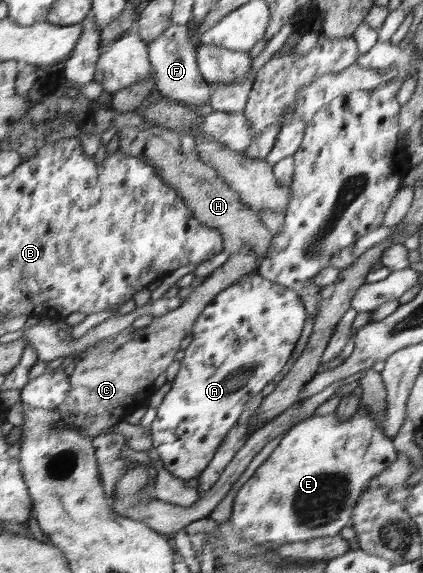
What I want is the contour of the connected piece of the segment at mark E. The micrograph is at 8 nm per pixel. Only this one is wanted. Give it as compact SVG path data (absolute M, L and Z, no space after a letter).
M365 405L360 406L349 421L339 419L335 413L323 416L314 414L289 429L269 457L237 491L230 523L244 541L257 539L257 543L261 544L273 541L269 544L274 546L279 543L308 542L310 539L333 537L349 523L353 508L363 491L368 488L369 481L391 466L396 461L397 454L392 438L384 434Z

